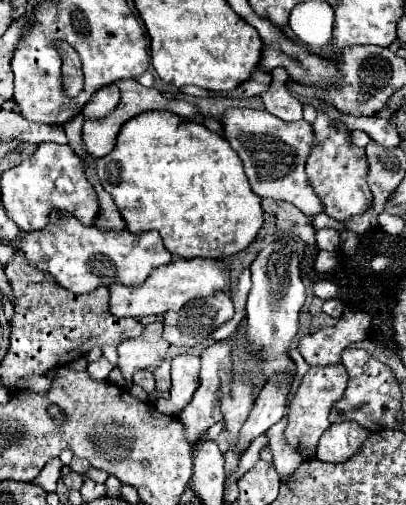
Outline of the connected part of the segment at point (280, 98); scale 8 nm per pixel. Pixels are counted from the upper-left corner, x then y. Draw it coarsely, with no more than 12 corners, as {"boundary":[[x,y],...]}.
{"boundary":[[285,68],[261,94],[265,110],[283,122],[303,118],[303,104],[285,88]]}

